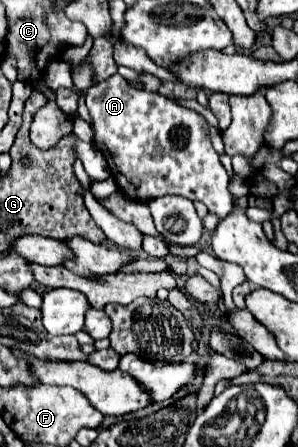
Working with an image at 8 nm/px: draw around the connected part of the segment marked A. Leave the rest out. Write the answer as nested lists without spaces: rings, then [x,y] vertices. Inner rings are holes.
[[[119,74],[87,90],[87,110],[93,120],[95,146],[107,158],[119,190],[129,200],[149,202],[157,196],[177,194],[203,202],[217,218],[227,218],[235,196],[229,190],[229,174],[211,144],[209,124],[201,114],[161,94],[137,90]]]

